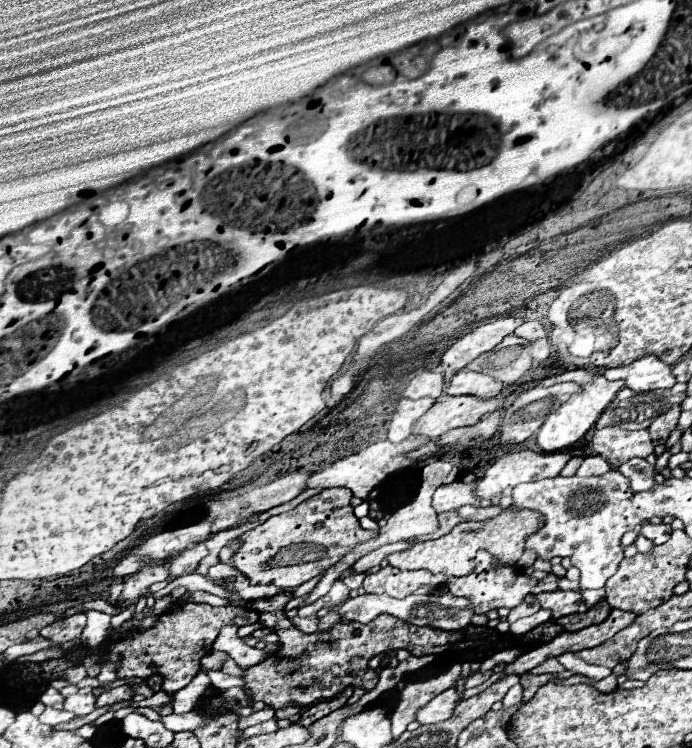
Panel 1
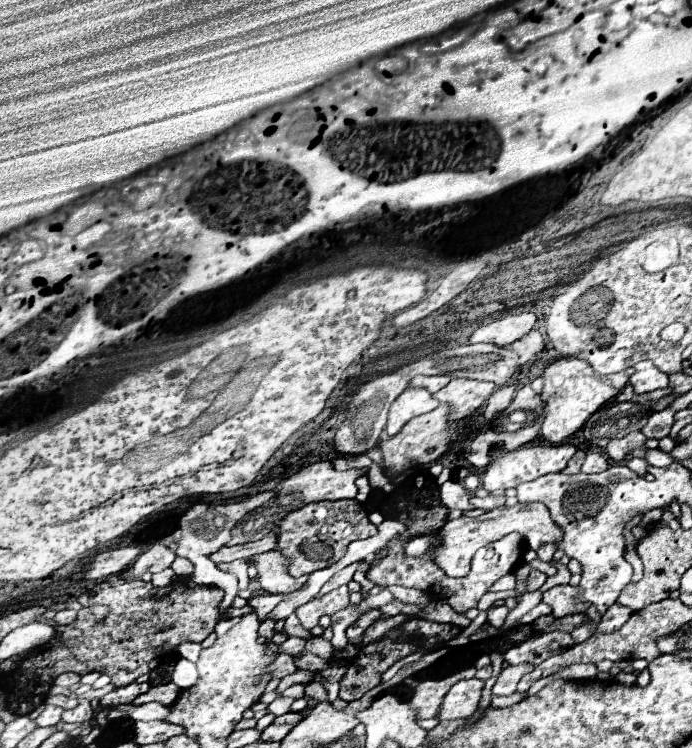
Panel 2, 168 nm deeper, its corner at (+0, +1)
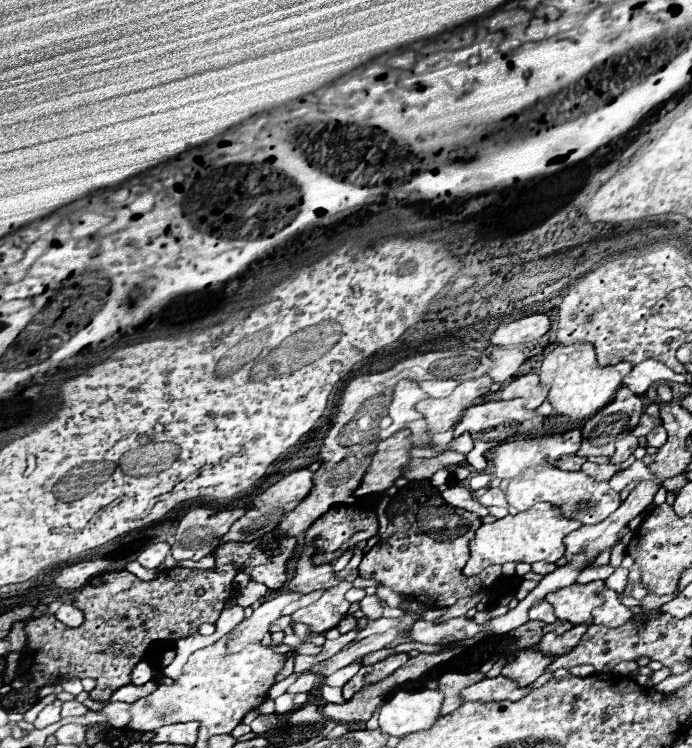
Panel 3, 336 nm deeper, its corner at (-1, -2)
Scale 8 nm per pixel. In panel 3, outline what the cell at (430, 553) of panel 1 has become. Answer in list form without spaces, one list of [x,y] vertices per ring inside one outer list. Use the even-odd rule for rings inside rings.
[[[548,502],[534,504],[530,510],[518,512],[516,516],[508,514],[492,524],[482,524],[468,544],[470,558],[462,572],[466,576],[476,576],[484,568],[488,568],[492,564],[504,564],[504,562],[528,562],[528,564],[538,562],[538,560],[558,562],[566,550],[564,538],[580,526],[582,524],[578,520],[562,518],[560,510]]]

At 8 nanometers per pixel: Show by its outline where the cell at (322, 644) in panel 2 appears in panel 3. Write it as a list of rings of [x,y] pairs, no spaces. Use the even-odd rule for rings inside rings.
[[[304,672],[302,676],[298,676],[298,680],[288,688],[288,692],[310,692],[312,686],[316,682],[316,676],[312,672]]]

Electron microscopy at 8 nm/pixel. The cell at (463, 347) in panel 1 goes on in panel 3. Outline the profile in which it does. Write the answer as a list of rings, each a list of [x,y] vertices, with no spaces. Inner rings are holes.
[[[530,314],[528,320],[512,320],[506,324],[500,324],[494,334],[490,336],[490,342],[494,346],[514,346],[532,342],[540,336],[544,336],[550,328],[550,320],[546,314]]]

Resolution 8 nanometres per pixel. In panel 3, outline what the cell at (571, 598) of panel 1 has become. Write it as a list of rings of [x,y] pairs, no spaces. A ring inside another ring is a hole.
[[[596,580],[590,584],[572,584],[568,588],[550,592],[546,600],[554,606],[554,614],[560,620],[568,620],[572,624],[590,624],[592,610],[602,604],[598,596],[604,588],[604,580]]]

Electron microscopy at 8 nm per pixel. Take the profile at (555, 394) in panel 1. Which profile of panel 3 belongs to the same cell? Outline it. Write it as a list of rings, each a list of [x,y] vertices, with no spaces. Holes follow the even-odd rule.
[[[522,398],[508,400],[508,402],[504,402],[504,400],[490,400],[490,402],[482,402],[482,404],[470,406],[470,408],[464,412],[462,420],[456,424],[454,434],[462,434],[462,432],[466,432],[466,430],[470,432],[470,436],[472,436],[472,440],[474,440],[474,448],[466,454],[466,462],[468,462],[474,470],[482,472],[482,470],[486,468],[486,458],[484,458],[484,454],[486,454],[486,450],[490,450],[490,448],[496,446],[494,442],[504,442],[504,440],[518,438],[518,436],[532,436],[532,434],[536,434],[536,432],[542,428],[544,420],[546,420],[546,418],[544,418],[542,414],[538,414],[536,410],[526,408],[526,400],[522,400]]]

